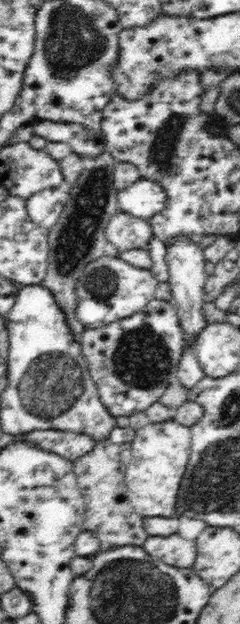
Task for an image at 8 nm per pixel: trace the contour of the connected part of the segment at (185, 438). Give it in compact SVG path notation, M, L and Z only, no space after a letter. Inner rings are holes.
M173 420L166 422L148 423L136 432L136 438L132 444L132 460L125 468L125 487L127 488L128 496L134 498L130 500L132 510L140 517L162 516L170 518L174 516L174 508L176 508L176 498L178 498L178 490L180 490L180 482L184 478L184 470L190 458L191 444L191 427L182 426Z

